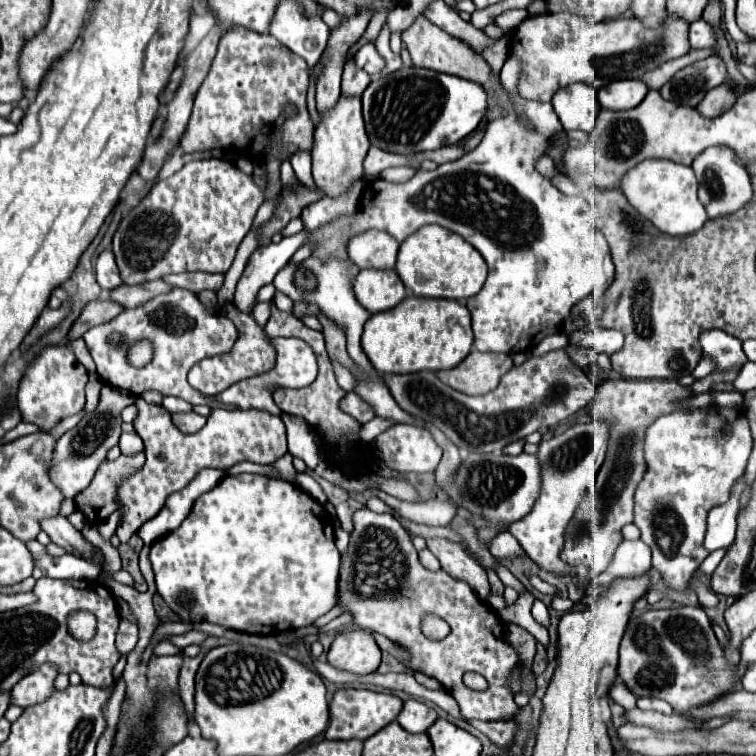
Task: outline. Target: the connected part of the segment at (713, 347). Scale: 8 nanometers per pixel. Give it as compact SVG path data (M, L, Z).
M709 329L709 331L701 333L699 343L701 343L703 357L711 359L717 365L713 369L713 373L739 371L743 367L743 363L749 361L743 353L741 341L737 337L725 333L723 329Z

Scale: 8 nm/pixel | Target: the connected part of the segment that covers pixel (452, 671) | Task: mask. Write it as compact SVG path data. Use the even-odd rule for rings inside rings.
M359 509L353 515L353 531L349 537L349 547L341 555L341 569L339 569L339 599L337 605L343 607L343 613L353 615L353 625L361 627L365 631L383 633L395 643L399 643L403 649L411 651L411 661L405 663L411 671L421 671L429 677L435 677L447 693L451 693L465 719L481 719L481 721L507 721L515 719L519 715L519 705L513 701L513 689L511 679L519 665L519 653L515 647L507 643L505 637L505 625L497 611L483 605L477 593L471 589L467 581L451 577L447 571L429 571L421 565L417 557L417 549L413 547L409 533L393 519L389 513L373 513L369 509ZM433 613L441 619L445 619L451 627L451 633L441 641L431 641L421 631L421 615ZM467 671L481 673L489 687L485 691L473 691L463 683L463 675Z

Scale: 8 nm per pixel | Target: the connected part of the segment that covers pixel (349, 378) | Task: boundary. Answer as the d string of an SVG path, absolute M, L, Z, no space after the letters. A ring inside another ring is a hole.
M331 359L331 363L333 363L335 377L337 377L337 383L341 385L341 389L345 389L345 391L353 391L353 389L351 389L351 387L353 387L353 375L351 375L351 371L345 369L337 359Z

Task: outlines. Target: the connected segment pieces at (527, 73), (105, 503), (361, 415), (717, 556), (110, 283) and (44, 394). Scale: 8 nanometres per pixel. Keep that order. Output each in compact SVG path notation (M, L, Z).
M571 13L527 17L511 35L511 53L525 63L519 93L525 99L551 101L557 89L579 81L601 89L611 81L639 79L645 71L659 67L663 61L681 57L691 49L687 41L687 27L689 23L669 17L663 35L663 31L643 31L639 21L633 17L603 23L591 23L585 17Z
M141 451L137 455L131 457L121 455L115 461L105 461L99 465L89 487L77 493L77 497L73 497L77 509L85 515L89 523L101 523L117 509L115 503L117 481L125 479L125 475L133 473L135 467L141 467L143 463L145 463L145 453Z
M347 393L343 399L341 399L341 411L343 413L349 413L357 423L365 425L367 421L371 421L375 417L373 409L361 399L357 397L355 393Z
M722 548L710 553L701 563L698 571L703 575L712 574L719 565L726 552L727 548Z
M105 249L95 263L95 271L97 271L97 283L101 285L103 291L111 291L115 287L121 285L121 277L119 277L119 269L115 265L115 257L111 249Z
M47 345L27 365L21 377L19 391L17 391L17 407L25 421L39 425L43 431L51 429L61 419L69 415L77 415L85 407L87 381L89 381L87 369L79 365L69 345Z

